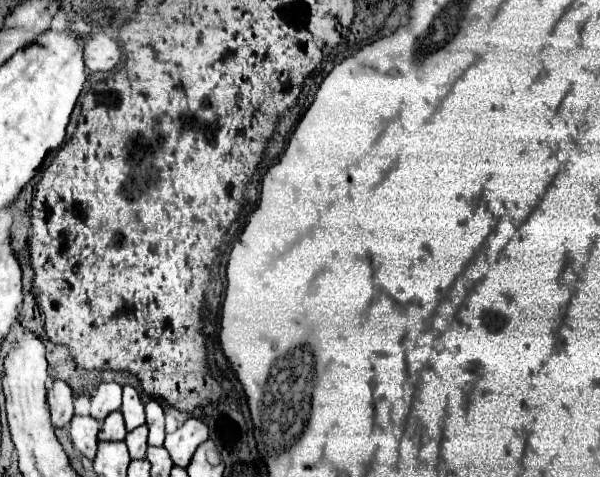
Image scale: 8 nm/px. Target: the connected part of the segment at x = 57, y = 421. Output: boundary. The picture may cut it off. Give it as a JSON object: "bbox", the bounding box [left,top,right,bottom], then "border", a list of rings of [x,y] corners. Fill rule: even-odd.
{"bbox":[48,380,74,428],"border":[[[52,380],[50,382],[48,406],[50,406],[52,424],[56,428],[70,424],[70,418],[74,416],[74,396],[72,396],[72,388],[64,380]]]}

